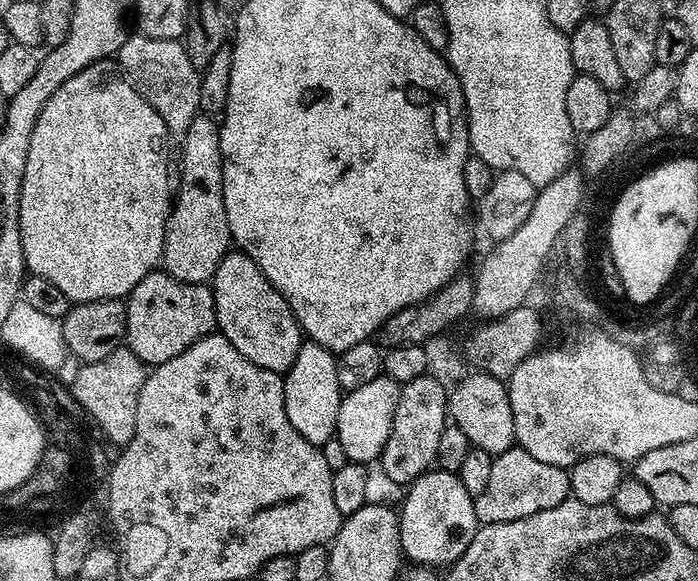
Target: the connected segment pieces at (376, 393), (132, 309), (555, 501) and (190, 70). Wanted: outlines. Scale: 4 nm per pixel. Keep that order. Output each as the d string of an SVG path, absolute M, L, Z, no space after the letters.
M381 374L374 382L366 382L366 386L358 386L358 390L344 392L338 408L335 440L342 442L342 450L346 450L349 461L365 466L379 461L382 450L386 446L386 438L390 438L390 426L394 422L394 406L398 406L400 384L389 376Z
M153 270L126 297L128 334L126 346L146 366L170 362L194 342L217 331L216 307L208 284L187 284L163 270Z
M519 446L492 457L486 490L474 497L477 525L518 522L518 518L530 518L530 514L538 514L538 510L550 510L550 506L558 506L563 500L569 499L572 491L568 473L569 469L541 462L534 458L534 454Z
M143 34L129 35L128 41L120 47L118 68L128 81L158 110L158 118L168 127L173 137L182 138L190 130L190 122L201 111L199 104L199 86L201 69L190 62L187 47L180 40L150 38Z

